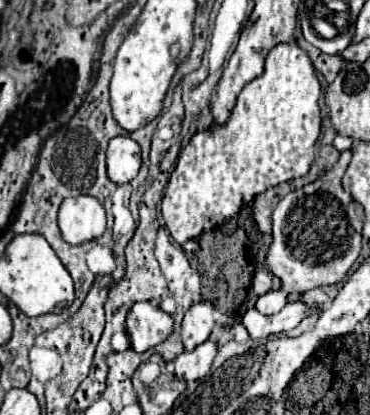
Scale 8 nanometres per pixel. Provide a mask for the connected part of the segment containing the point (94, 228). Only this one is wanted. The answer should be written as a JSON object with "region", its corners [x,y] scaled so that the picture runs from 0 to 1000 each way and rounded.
{"region":[[[216,467],[200,477],[178,477],[162,492],[157,545],[168,578],[195,593],[211,593],[281,564],[286,511],[276,492],[249,472]]]}

